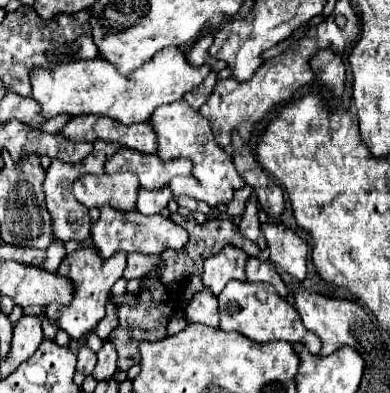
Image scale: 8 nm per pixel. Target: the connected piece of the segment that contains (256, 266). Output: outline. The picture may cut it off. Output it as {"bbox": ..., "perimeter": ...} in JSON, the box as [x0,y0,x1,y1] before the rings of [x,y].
{"bbox":[245,258,289,298],"perimeter":[[[249,258],[245,274],[247,274],[249,282],[269,282],[269,284],[273,284],[277,294],[283,296],[283,298],[289,294],[285,282],[281,280],[281,276],[277,274],[277,270],[275,270],[275,266],[271,262],[263,262],[259,258]]]}

